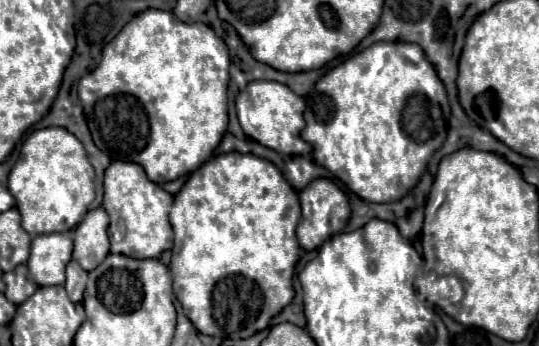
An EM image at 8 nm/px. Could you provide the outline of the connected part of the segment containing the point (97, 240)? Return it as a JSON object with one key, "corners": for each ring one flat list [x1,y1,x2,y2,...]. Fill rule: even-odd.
{"corners":[[95,208,89,210,75,228,73,260,77,260,79,266,87,272,91,268,97,268,109,254,107,226,109,226,107,212,103,208]]}

